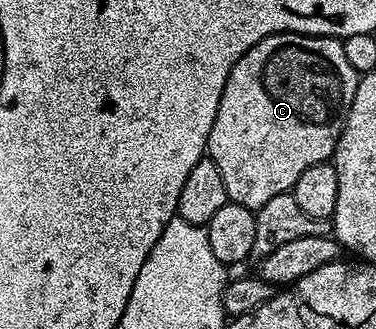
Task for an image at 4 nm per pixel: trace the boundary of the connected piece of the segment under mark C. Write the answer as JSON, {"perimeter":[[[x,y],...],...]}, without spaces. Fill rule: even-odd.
{"perimeter":[[[283,31],[249,49],[230,69],[206,152],[207,158],[218,165],[218,173],[222,173],[229,200],[243,207],[261,207],[270,197],[289,194],[310,165],[329,162],[336,154],[336,142],[348,120],[359,84],[360,75],[346,61],[343,42],[335,37]]]}

